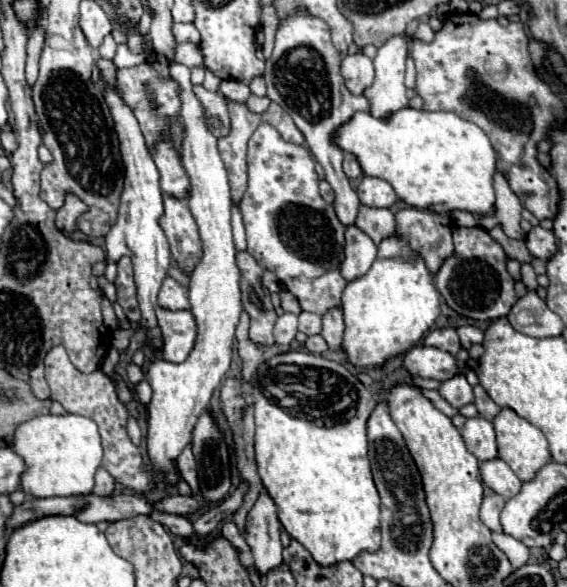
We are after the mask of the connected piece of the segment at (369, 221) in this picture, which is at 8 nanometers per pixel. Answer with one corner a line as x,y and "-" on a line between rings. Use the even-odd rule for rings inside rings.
359,205
355,225
361,231
365,231
375,243
379,243
381,239
395,233
395,215
389,209
377,209
377,207

